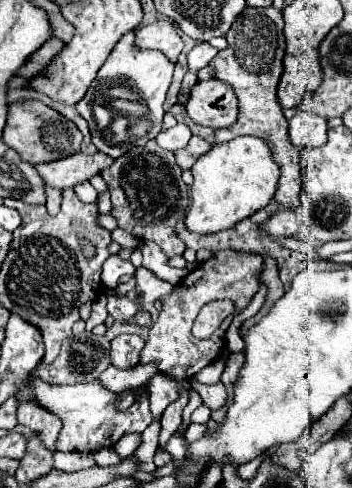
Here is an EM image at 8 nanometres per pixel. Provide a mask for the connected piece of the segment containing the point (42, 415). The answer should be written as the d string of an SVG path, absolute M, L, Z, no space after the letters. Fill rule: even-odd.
M34 400L20 402L18 404L18 422L24 424L26 428L30 428L34 434L40 434L46 448L56 450L54 442L58 438L62 422L60 422L60 418L54 418L54 414L50 414L50 410L46 410L44 406L38 406L38 402L34 402Z

